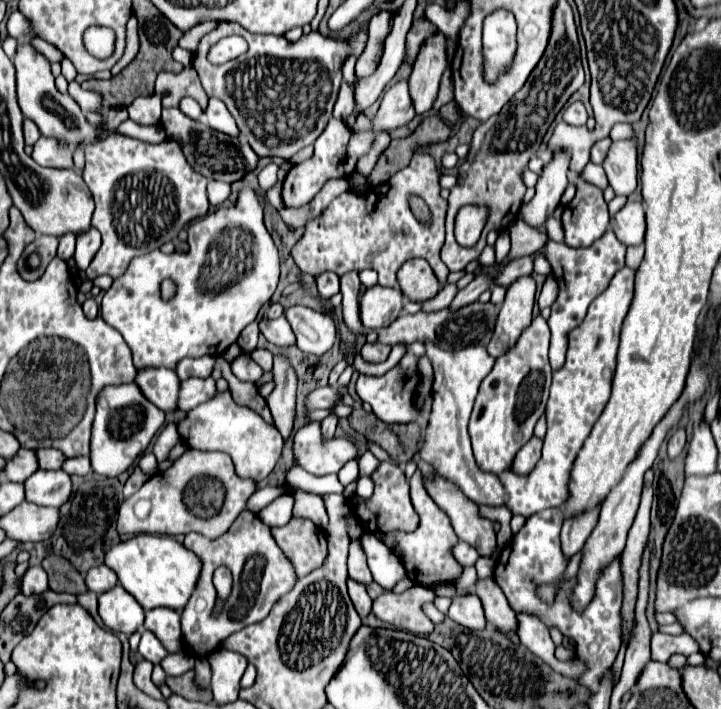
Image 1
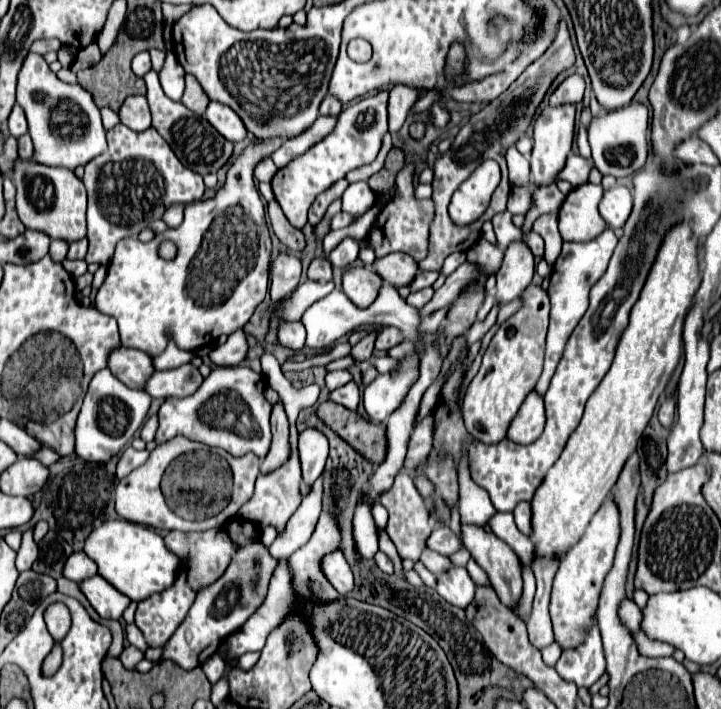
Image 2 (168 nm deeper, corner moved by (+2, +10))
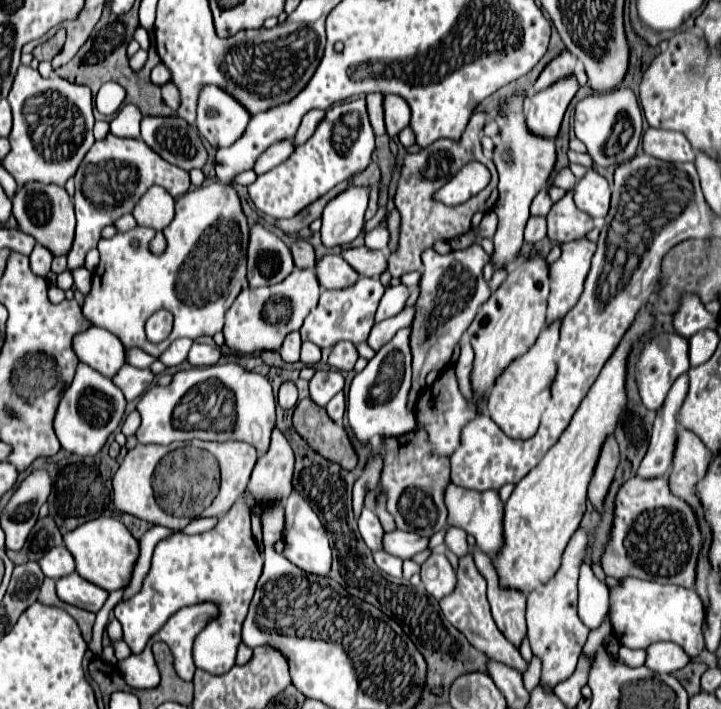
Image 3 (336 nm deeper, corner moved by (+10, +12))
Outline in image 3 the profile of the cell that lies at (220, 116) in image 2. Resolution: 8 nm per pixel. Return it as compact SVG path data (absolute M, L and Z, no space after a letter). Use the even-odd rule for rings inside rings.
M220 88L202 90L196 128L212 146L222 148L234 144L242 136L248 120L250 114Z

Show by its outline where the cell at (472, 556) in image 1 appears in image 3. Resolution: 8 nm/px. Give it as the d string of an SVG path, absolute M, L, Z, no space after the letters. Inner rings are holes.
M394 530L394 532L384 534L384 552L392 554L392 556L398 556L402 560L412 558L414 554L418 554L426 548L428 548L428 538L422 538L414 532Z

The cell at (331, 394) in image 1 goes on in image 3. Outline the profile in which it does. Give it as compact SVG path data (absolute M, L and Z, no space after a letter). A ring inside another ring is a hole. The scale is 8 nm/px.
M338 392L328 404L326 404L326 412L334 422L342 422L344 418L344 410L346 410L346 400L344 400L344 392Z

